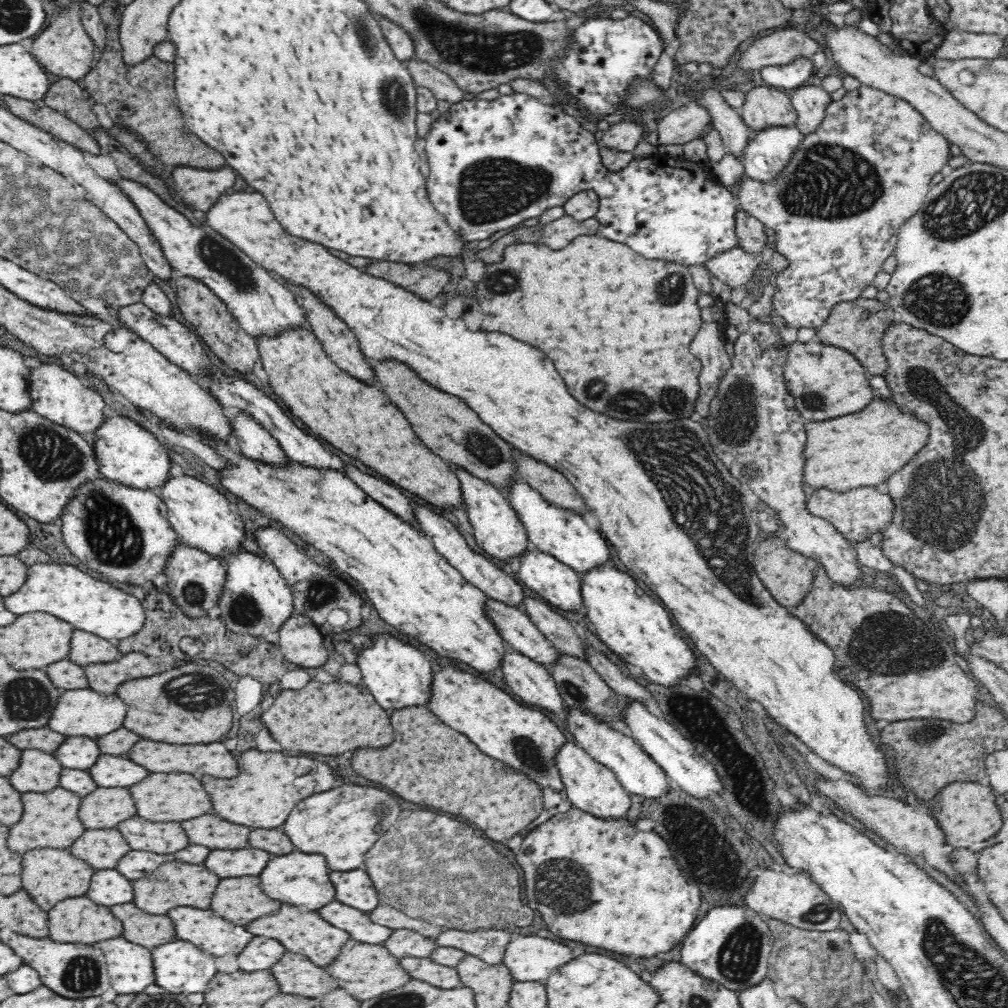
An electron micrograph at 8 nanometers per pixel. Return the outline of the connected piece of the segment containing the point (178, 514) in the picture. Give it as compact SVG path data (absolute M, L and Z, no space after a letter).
M173 476L158 488L157 493L165 502L168 518L176 531L178 542L198 548L214 557L222 558L228 553L243 550L240 542L244 536L244 522L230 510L230 502L216 492L215 488L193 478Z

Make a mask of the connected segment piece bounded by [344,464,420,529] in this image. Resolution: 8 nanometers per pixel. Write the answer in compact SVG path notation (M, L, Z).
M352 464L344 465L346 476L363 491L366 492L376 502L382 503L389 511L396 513L396 515L405 522L419 528L416 515L413 514L410 500L404 496L400 489L395 488L394 485L387 484L382 480L370 474L363 474Z

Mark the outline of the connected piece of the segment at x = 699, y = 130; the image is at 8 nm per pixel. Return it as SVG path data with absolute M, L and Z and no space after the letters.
M688 101L682 107L664 116L657 124L658 145L684 144L700 138L712 128L711 116L704 107Z

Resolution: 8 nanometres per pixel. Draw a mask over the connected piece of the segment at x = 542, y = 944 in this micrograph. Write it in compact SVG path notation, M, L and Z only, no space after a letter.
M517 934L516 940L510 941L507 948L503 963L518 982L542 982L556 968L574 958L572 950L564 946L562 940L556 942L540 936Z

